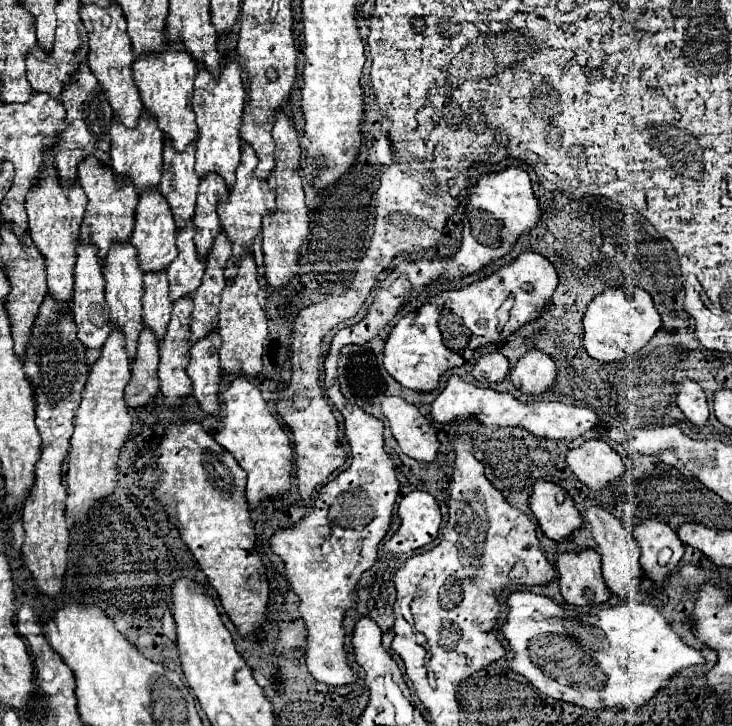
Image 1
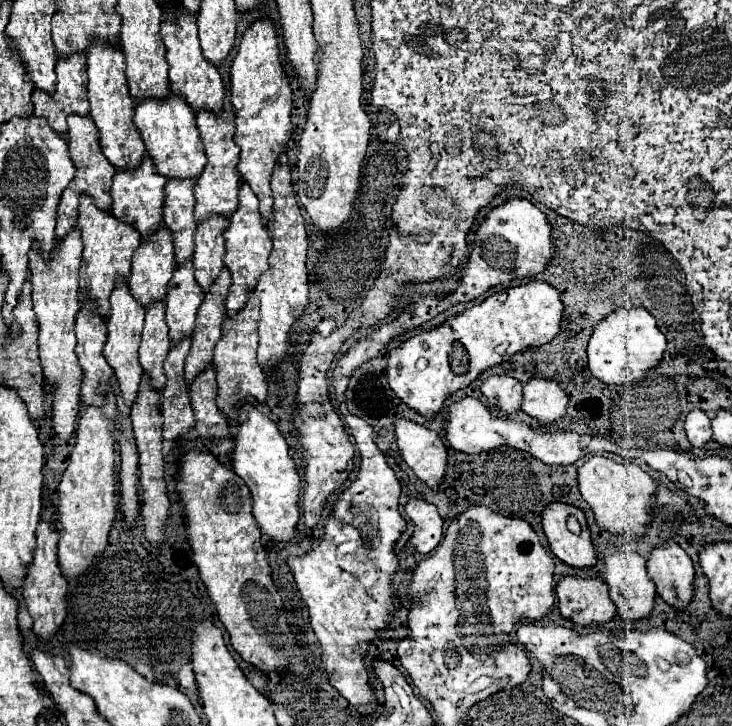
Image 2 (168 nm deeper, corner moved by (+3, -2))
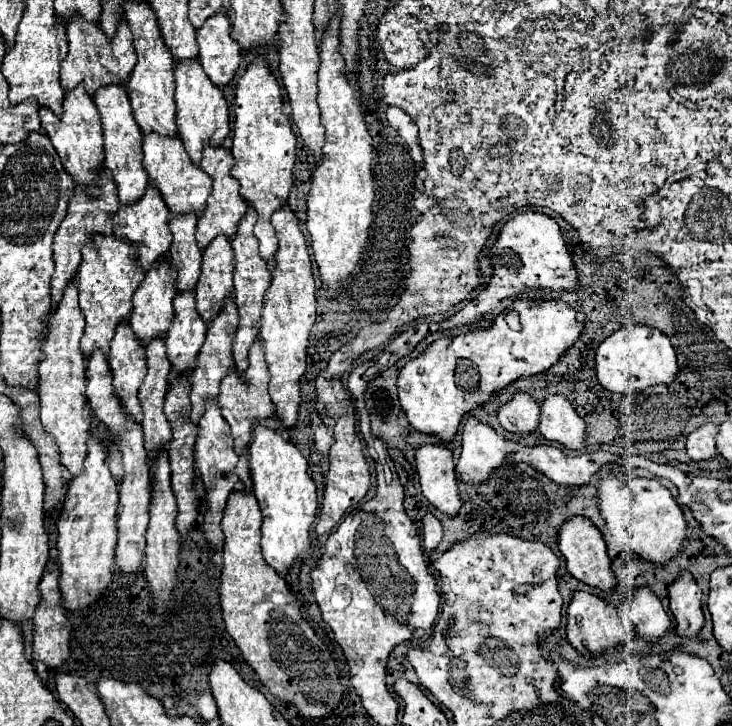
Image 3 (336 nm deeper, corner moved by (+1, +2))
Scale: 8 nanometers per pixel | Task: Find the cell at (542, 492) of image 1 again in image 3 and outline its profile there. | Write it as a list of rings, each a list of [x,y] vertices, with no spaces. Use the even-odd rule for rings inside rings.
[[[578,516],[568,518],[558,530],[558,548],[560,548],[562,556],[566,558],[568,572],[574,578],[578,578],[590,586],[596,586],[600,590],[612,590],[616,586],[616,578],[610,572],[610,558],[606,554],[606,544],[604,544],[602,532],[588,518],[578,518]]]

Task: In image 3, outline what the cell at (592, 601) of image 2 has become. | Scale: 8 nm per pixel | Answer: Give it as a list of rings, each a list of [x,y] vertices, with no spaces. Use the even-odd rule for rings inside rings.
[[[574,592],[572,594],[572,600],[568,604],[566,638],[584,656],[598,654],[598,652],[602,652],[606,648],[616,646],[618,642],[630,642],[632,640],[632,636],[620,624],[620,618],[616,614],[616,606],[606,602],[606,600],[602,600],[600,596],[588,594],[588,592]]]

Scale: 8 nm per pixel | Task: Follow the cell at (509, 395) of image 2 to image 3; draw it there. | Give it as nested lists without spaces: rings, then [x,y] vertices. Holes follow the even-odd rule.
[[[516,392],[508,402],[504,402],[498,408],[500,426],[514,434],[526,434],[536,430],[538,416],[540,416],[540,406],[526,392]]]

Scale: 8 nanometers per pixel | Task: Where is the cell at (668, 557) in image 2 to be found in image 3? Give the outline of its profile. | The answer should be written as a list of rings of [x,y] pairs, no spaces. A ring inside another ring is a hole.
[[[688,570],[668,586],[670,610],[678,622],[676,630],[680,636],[694,636],[704,626],[702,594],[704,592],[698,588],[694,576]]]

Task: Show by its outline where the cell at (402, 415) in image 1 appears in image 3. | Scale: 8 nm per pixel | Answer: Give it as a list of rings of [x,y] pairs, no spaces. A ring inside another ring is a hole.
[[[422,444],[414,456],[422,494],[444,514],[456,516],[462,502],[458,498],[452,452],[442,444]]]

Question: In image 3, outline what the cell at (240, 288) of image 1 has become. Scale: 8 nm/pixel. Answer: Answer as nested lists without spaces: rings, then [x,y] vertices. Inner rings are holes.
[[[260,336],[252,342],[252,348],[248,350],[248,362],[250,362],[250,366],[242,374],[238,370],[230,370],[224,376],[224,380],[220,384],[220,394],[218,394],[218,400],[216,400],[224,420],[230,424],[232,438],[234,438],[234,448],[236,448],[238,454],[246,452],[246,446],[248,446],[250,436],[252,436],[252,426],[258,420],[264,420],[270,414],[274,414],[274,404],[270,400],[270,394],[268,394],[270,376],[268,376],[268,370],[266,370],[262,338]]]

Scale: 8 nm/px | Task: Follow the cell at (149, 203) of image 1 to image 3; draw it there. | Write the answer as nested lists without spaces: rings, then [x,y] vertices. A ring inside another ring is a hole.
[[[160,260],[160,262],[156,262],[154,268],[150,268],[146,272],[146,278],[138,286],[138,292],[134,292],[134,308],[132,308],[132,316],[130,316],[130,326],[144,344],[148,344],[154,336],[164,336],[170,328],[170,320],[174,314],[172,300],[176,296],[174,274],[176,274],[176,270],[172,268],[172,264],[168,260]]]

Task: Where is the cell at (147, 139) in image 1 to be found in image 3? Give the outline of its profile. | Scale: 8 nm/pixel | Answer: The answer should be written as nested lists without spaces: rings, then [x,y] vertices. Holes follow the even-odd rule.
[[[150,184],[138,202],[118,208],[118,212],[112,218],[114,234],[118,238],[134,244],[138,248],[138,260],[140,260],[142,268],[150,270],[150,266],[170,250],[170,242],[172,242],[172,234],[168,230],[170,218],[172,218],[172,214],[168,210],[168,206],[162,202],[162,194],[158,194],[158,188],[154,184]]]

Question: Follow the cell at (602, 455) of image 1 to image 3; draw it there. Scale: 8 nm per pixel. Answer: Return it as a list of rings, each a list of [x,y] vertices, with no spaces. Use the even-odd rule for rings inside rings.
[[[614,472],[600,480],[596,498],[608,532],[622,548],[628,548],[654,564],[664,564],[680,552],[686,522],[670,490],[662,486],[658,478],[624,478],[622,472]]]

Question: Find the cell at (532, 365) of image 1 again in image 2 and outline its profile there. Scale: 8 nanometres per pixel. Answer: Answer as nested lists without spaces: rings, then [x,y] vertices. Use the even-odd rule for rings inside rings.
[[[532,380],[524,384],[522,412],[536,418],[544,426],[562,422],[568,408],[566,392],[552,380]]]

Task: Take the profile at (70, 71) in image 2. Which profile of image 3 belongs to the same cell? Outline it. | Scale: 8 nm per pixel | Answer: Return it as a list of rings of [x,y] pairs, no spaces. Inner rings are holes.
[[[78,84],[74,90],[66,92],[62,110],[64,110],[62,116],[56,116],[52,110],[46,110],[46,106],[42,106],[38,110],[42,128],[48,134],[48,138],[52,140],[54,148],[58,150],[64,170],[74,178],[74,182],[76,184],[92,184],[96,180],[96,170],[104,162],[104,152],[102,152],[104,138],[102,138],[102,124],[98,118],[98,110],[96,110],[90,94],[86,94],[86,88],[82,84]]]

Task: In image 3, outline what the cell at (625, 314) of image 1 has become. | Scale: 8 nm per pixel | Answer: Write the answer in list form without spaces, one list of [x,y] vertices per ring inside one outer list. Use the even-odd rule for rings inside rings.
[[[634,324],[610,334],[596,350],[596,376],[610,392],[626,394],[630,390],[644,390],[654,384],[668,384],[676,378],[676,352],[668,336],[652,326]]]

